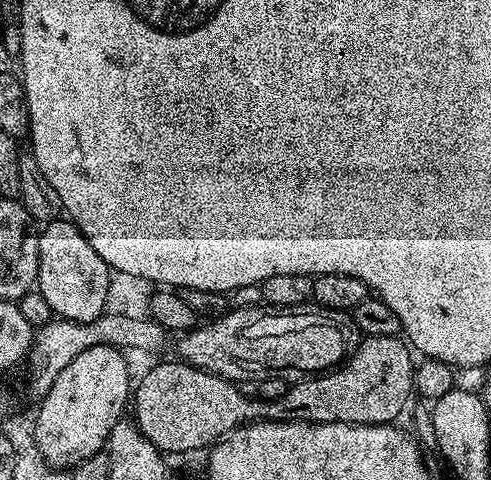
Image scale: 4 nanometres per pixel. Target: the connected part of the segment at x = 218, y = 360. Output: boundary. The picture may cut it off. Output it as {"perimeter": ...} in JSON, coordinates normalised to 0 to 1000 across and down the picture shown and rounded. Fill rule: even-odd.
{"perimeter":[[[540,638],[530,640],[532,642],[483,642],[477,646],[477,650],[473,650],[473,646],[460,648],[456,654],[428,665],[424,669],[428,675],[411,673],[407,679],[395,683],[391,692],[375,694],[375,698],[363,706],[369,708],[360,717],[360,733],[365,740],[369,740],[363,744],[367,744],[375,756],[397,763],[405,771],[428,775],[440,783],[454,785],[458,792],[470,792],[477,796],[489,796],[495,792],[519,792],[530,796],[534,792],[542,792],[544,788],[576,788],[578,792],[591,796],[603,796],[607,792],[627,792],[631,783],[660,779],[701,758],[703,752],[709,750],[711,740],[715,740],[729,721],[731,694],[719,673],[717,656],[713,656],[709,650],[670,650],[664,654],[654,646],[637,646],[646,650],[621,650],[629,646],[550,646]]]}

